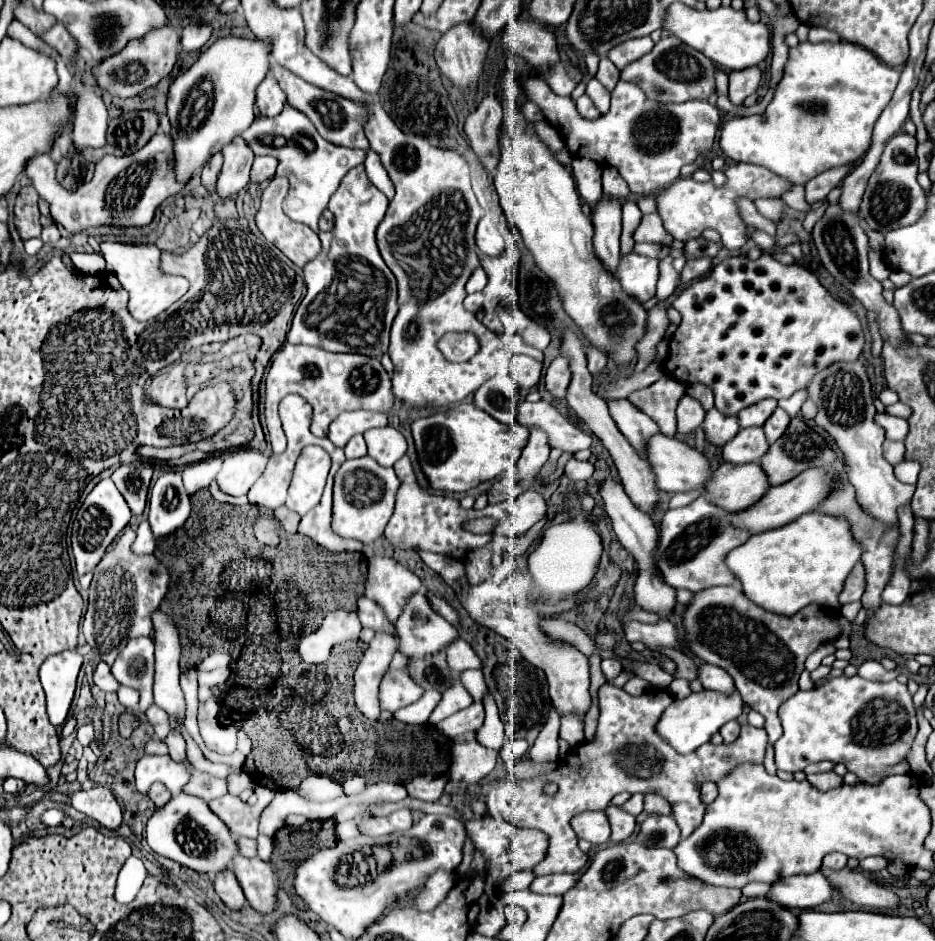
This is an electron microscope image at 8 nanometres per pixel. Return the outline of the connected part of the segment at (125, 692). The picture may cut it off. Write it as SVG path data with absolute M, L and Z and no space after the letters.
M121 686L121 688L117 690L117 694L119 694L119 702L121 702L127 710L137 710L137 706L139 706L139 696L137 696L137 690Z

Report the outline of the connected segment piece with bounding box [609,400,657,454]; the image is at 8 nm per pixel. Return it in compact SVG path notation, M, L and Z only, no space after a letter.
M611 400L609 414L615 420L619 432L627 438L627 442L639 454L643 454L649 436L657 434L657 424L653 424L653 420L649 420L649 416L645 416L641 410L633 408L629 400Z

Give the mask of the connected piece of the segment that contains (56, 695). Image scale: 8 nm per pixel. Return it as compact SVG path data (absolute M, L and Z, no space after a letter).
M65 650L49 656L39 670L39 678L45 690L47 714L55 727L67 720L81 664L83 658L77 652Z

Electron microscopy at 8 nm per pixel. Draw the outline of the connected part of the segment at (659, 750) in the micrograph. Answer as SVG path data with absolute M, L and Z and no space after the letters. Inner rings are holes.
M606 682L598 690L598 702L601 716L593 740L585 740L573 748L553 772L531 780L517 780L515 797L512 793L513 798L498 800L499 810L507 822L519 828L537 828L549 836L547 856L533 868L537 876L579 872L587 864L587 854L579 850L575 832L569 826L573 814L603 810L619 792L655 792L671 802L681 838L687 838L701 824L705 814L705 804L699 800L701 784L707 780L717 782L741 762L763 762L767 732L751 724L741 726L739 738L731 744L705 744L687 756L673 752L653 730L663 710L673 702L669 692L653 690L643 696L631 696L623 688ZM545 782L557 782L559 792L555 796L545 796Z

